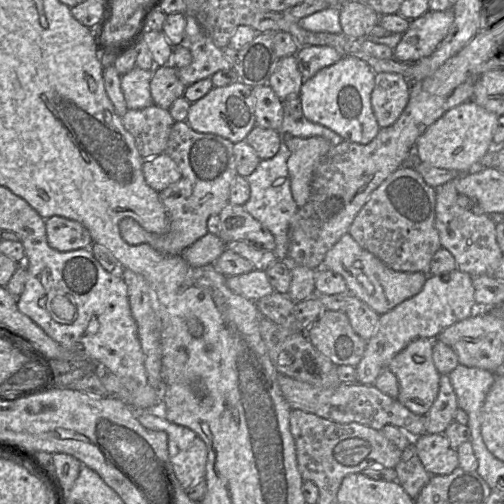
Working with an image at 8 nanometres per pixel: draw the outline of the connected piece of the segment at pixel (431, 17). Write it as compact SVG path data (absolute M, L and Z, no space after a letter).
M454 9L427 11L411 20L400 43L394 48L394 59L416 62L430 56L444 40L455 19Z

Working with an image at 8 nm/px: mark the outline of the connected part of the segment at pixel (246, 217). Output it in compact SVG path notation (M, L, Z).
M228 203L219 214L218 237L226 244L246 241L274 251L275 239L271 232L253 218L244 206Z

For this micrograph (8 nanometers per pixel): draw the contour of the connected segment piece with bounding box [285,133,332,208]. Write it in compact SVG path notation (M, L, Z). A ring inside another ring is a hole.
M287 133L285 140L290 150L287 168L291 193L296 205L300 208L305 205L309 198L316 166L332 148L332 145L320 136L300 138Z

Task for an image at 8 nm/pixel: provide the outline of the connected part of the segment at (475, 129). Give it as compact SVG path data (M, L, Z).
M472 99L447 111L433 123L414 146L414 159L431 166L454 170L460 174L473 171L473 166L494 147L494 132L501 115L486 110Z

